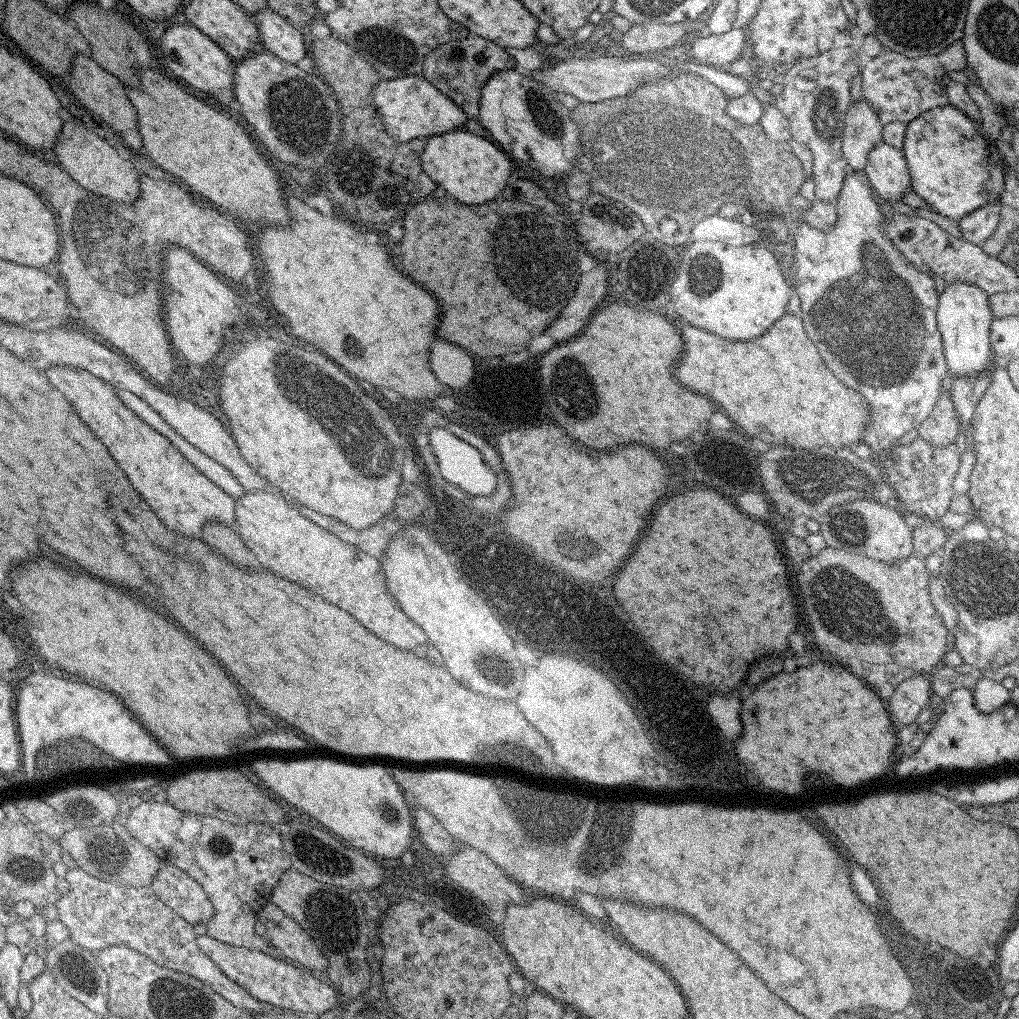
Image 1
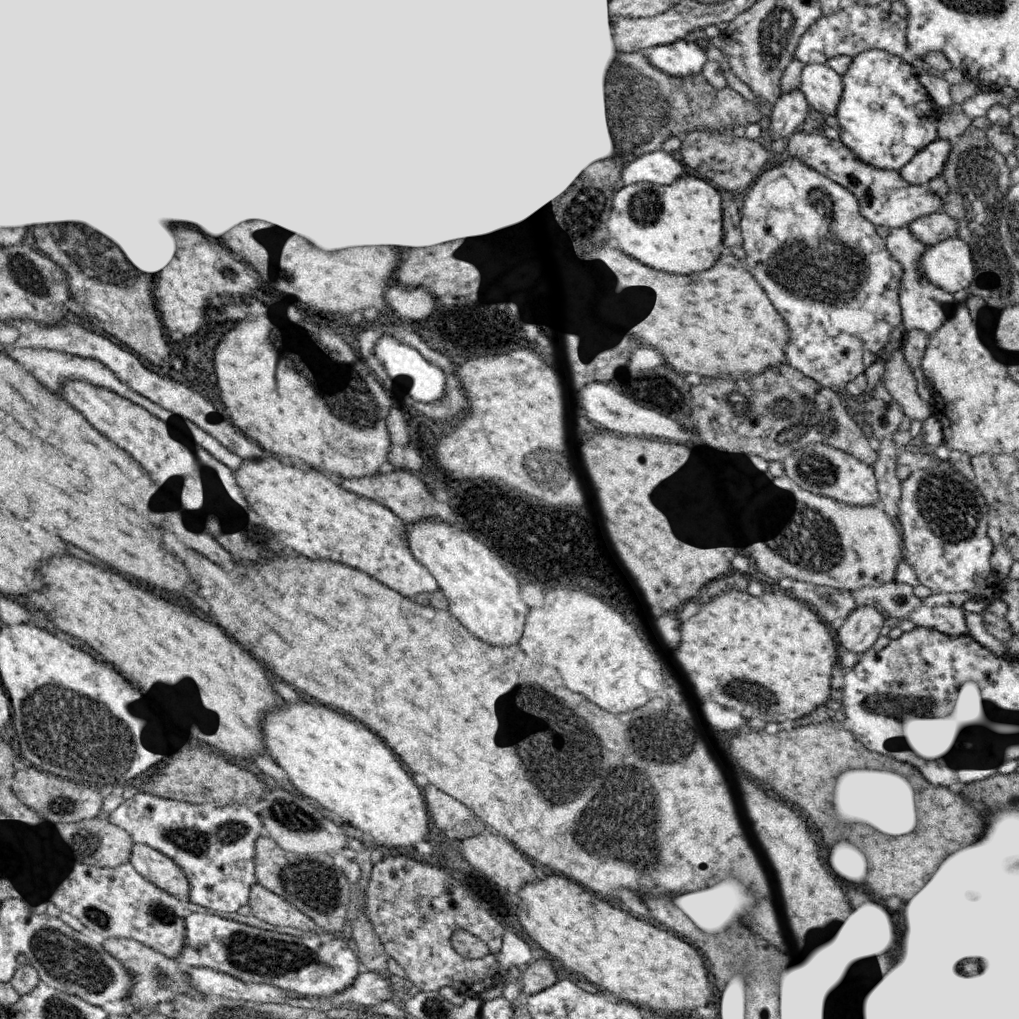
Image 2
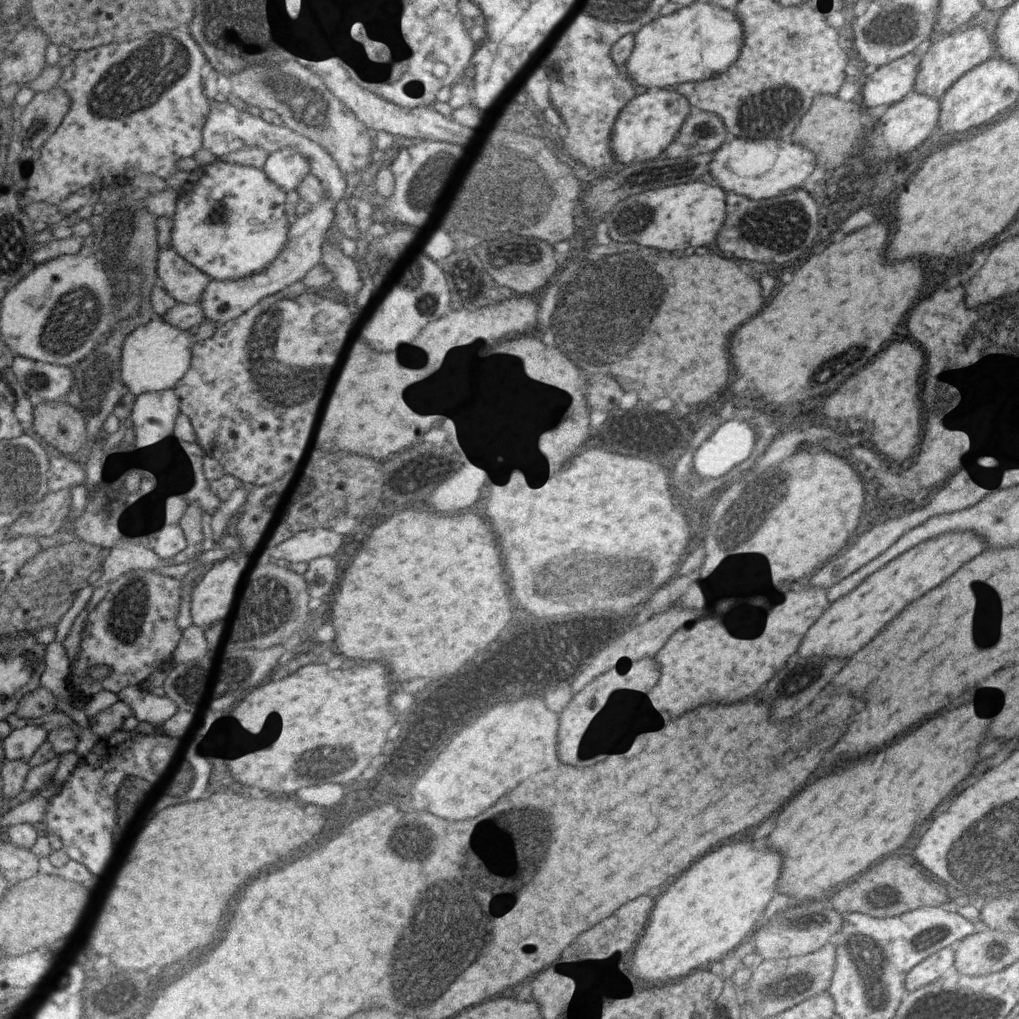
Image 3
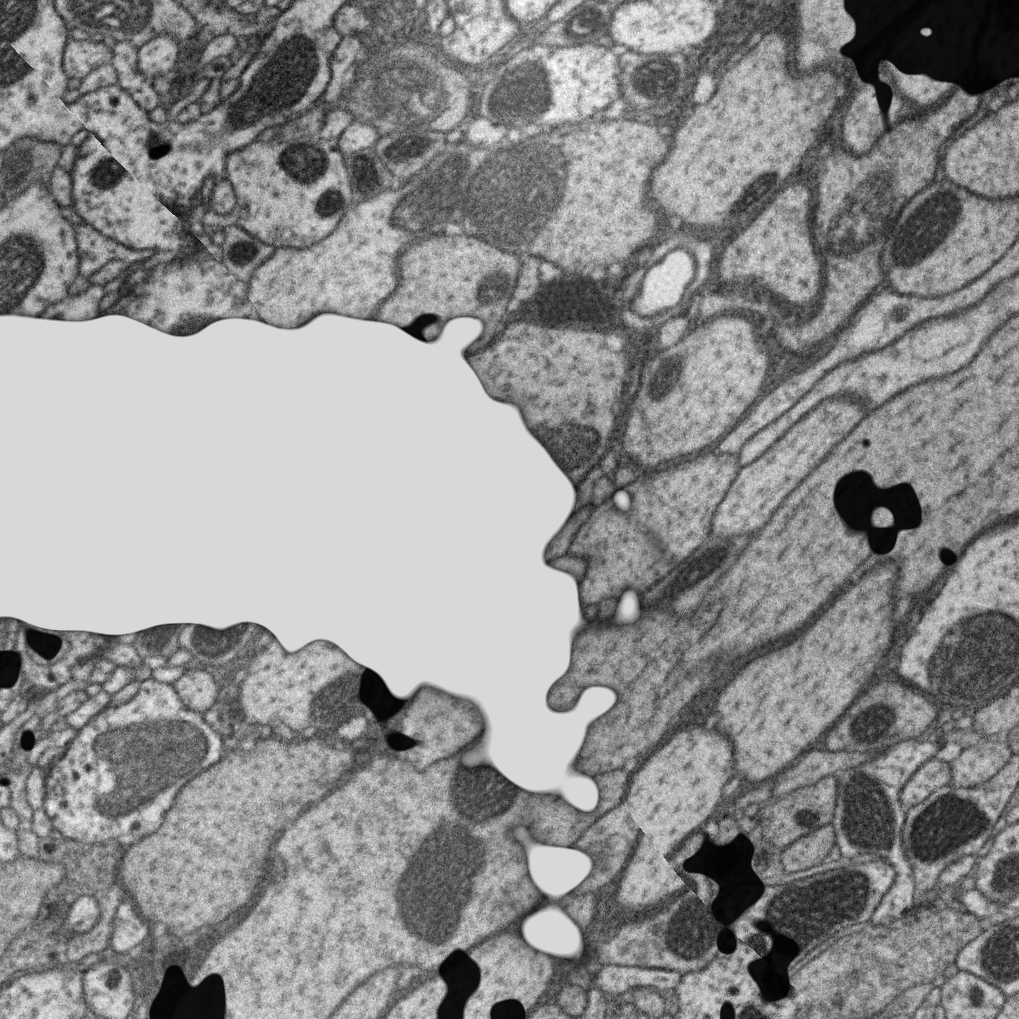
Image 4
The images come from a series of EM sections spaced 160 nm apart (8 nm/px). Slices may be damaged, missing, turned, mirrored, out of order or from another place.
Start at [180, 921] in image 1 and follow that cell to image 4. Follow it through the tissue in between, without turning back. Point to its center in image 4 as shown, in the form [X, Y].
[954, 823]

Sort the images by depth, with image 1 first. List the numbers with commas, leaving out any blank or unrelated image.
1, 2, 3, 4

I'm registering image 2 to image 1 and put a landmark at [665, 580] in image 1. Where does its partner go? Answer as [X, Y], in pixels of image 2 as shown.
[615, 519]

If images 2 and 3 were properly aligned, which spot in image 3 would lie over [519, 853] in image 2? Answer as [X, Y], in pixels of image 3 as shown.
[563, 956]

